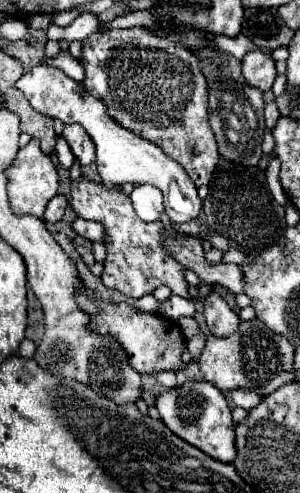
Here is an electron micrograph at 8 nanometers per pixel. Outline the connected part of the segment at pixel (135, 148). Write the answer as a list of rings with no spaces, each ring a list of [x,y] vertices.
[[[35,66],[27,70],[19,82],[17,88],[27,96],[29,104],[39,110],[45,116],[59,118],[65,124],[77,122],[81,124],[91,140],[97,146],[97,162],[99,164],[99,176],[103,186],[121,186],[132,183],[134,185],[153,184],[157,186],[165,196],[165,212],[171,218],[173,224],[185,224],[197,218],[201,210],[201,198],[197,196],[197,188],[187,176],[187,172],[169,156],[163,154],[161,148],[155,144],[143,140],[141,136],[125,130],[119,126],[113,118],[109,118],[105,104],[93,96],[89,96],[73,78],[69,78],[59,68],[51,66]]]

